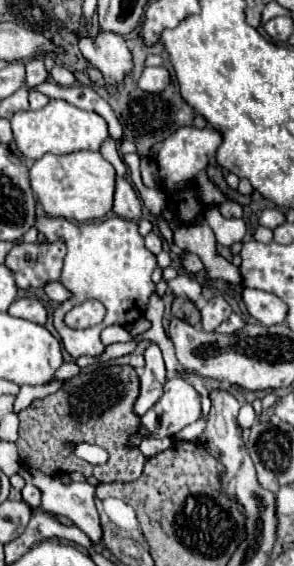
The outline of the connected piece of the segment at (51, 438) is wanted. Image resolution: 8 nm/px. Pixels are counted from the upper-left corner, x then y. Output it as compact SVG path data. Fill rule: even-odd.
M101 366L101 368L93 368L93 372L81 372L77 374L77 386L75 386L75 378L67 380L65 386L61 386L57 392L39 398L35 402L31 402L29 408L19 412L19 440L17 440L17 448L19 448L19 456L21 456L21 464L29 466L29 468L37 468L49 476L53 474L69 474L69 472L83 472L85 476L95 476L101 482L133 482L141 476L143 466L145 466L145 456L141 454L139 448L129 448L129 436L133 436L133 432L139 432L137 424L141 424L141 418L133 412L133 404L139 396L139 376L131 366ZM65 440L73 440L73 442L91 442L97 444L101 448L105 448L109 452L109 460L103 466L93 466L85 460L75 458L65 446Z

